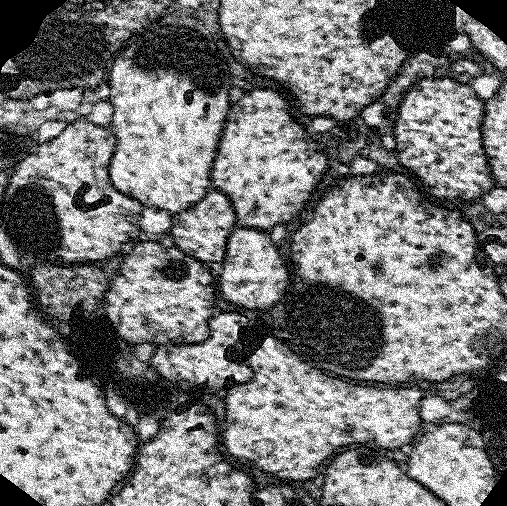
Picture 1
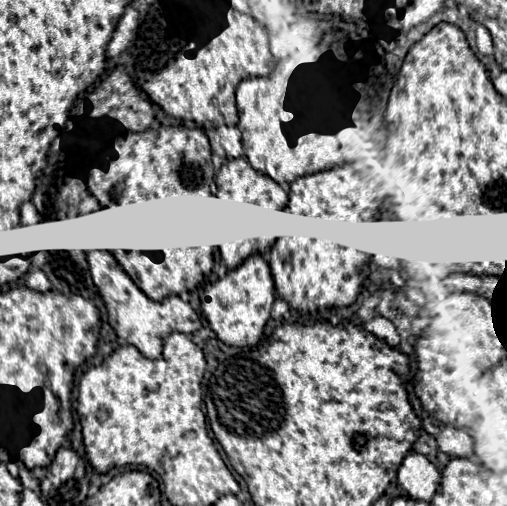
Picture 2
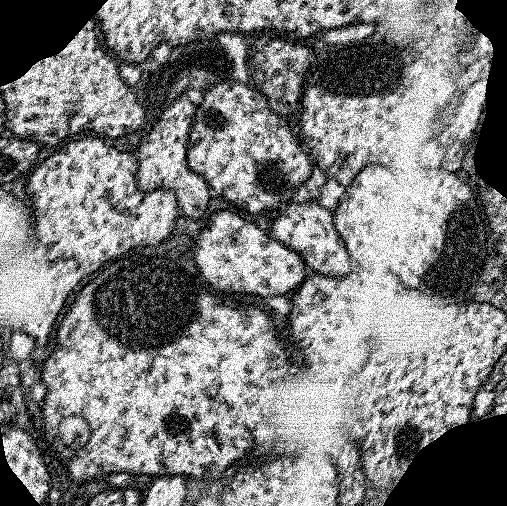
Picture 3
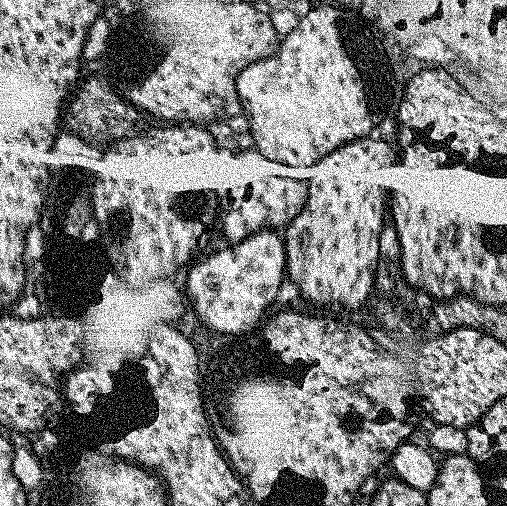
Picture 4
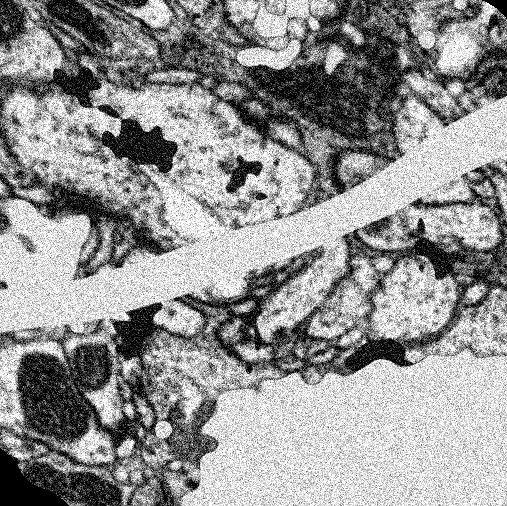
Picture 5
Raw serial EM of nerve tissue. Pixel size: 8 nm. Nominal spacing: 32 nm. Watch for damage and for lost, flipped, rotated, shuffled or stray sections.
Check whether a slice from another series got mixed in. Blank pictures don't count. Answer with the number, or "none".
5

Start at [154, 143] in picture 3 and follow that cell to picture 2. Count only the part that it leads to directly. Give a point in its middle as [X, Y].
[140, 321]

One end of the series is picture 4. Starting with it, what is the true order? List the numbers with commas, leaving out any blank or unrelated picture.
4, 3, 2, 1

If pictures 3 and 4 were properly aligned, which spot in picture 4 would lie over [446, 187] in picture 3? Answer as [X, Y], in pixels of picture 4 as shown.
[318, 23]

